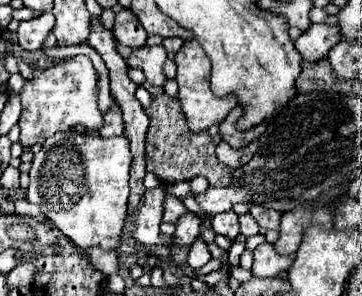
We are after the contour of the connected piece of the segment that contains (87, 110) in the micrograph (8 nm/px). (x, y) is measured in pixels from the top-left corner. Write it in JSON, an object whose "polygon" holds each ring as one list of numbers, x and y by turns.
{"polygon":[[75,56,65,64,33,72,33,80,25,82,19,96,23,104,19,140,23,146,33,146,37,142,43,144,55,132,71,130,77,124,87,126,91,132,97,132,103,124,103,114,97,108,97,72,87,56]]}

